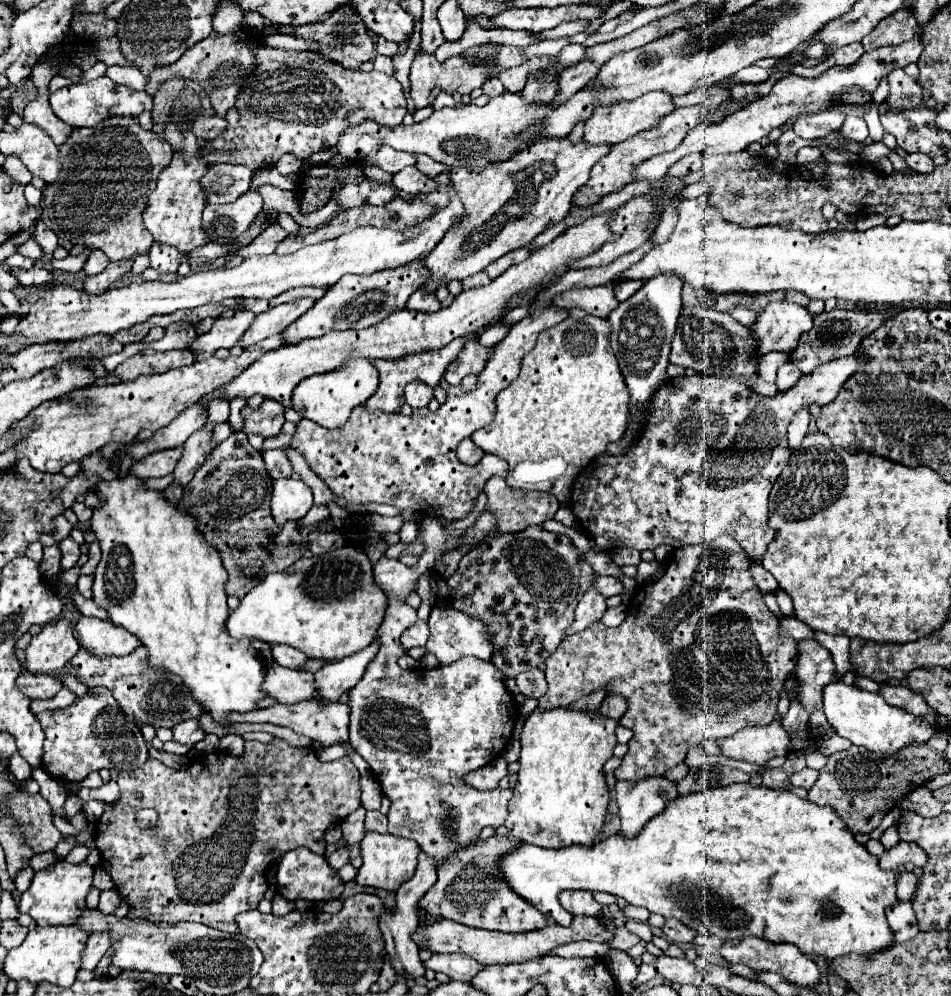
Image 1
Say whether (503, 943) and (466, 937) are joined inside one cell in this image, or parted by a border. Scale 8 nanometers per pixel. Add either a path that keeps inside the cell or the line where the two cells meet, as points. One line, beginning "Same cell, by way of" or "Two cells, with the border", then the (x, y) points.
Same cell, by way of (484, 943)

